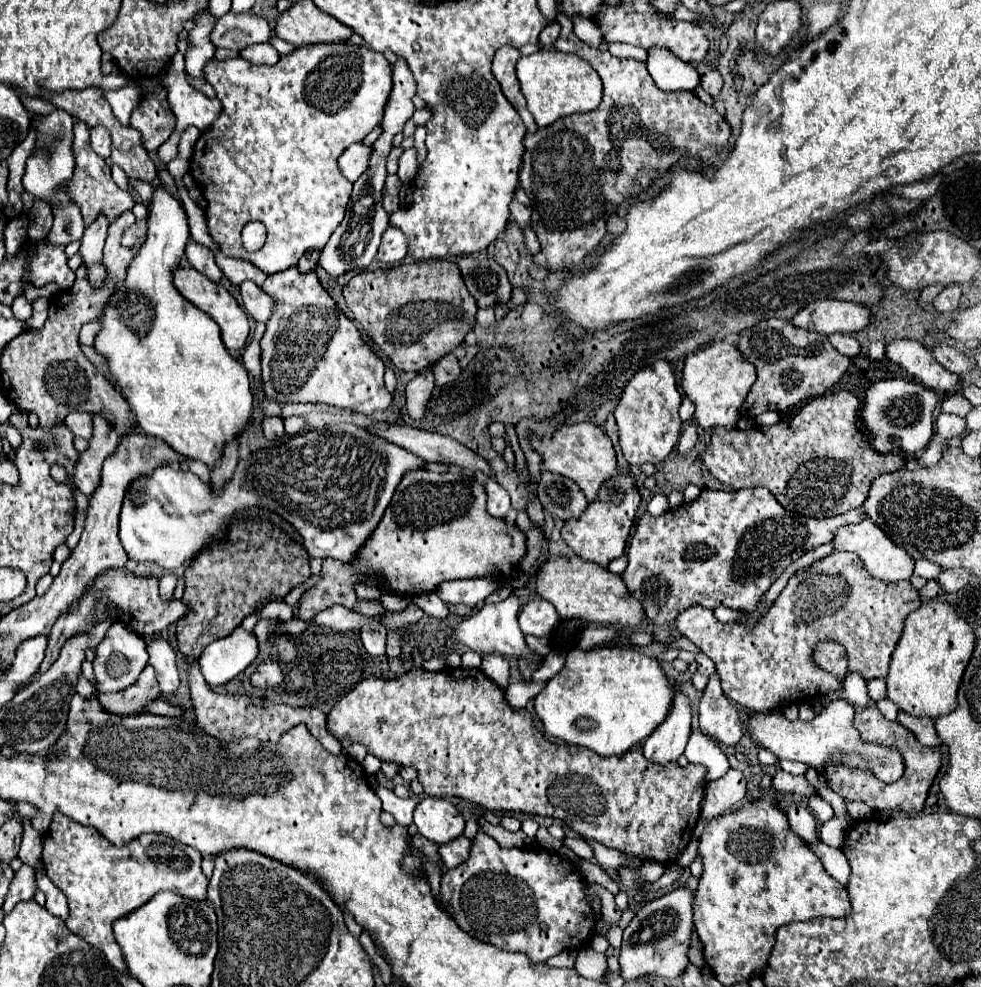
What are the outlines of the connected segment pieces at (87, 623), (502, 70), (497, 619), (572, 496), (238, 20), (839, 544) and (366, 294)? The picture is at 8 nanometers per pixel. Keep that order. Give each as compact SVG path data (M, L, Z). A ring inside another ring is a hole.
M128 568L104 570L94 578L94 582L84 592L84 596L80 600L76 600L52 626L52 632L48 636L46 658L42 660L40 670L34 678L38 678L44 670L48 670L52 666L52 662L58 658L60 648L64 646L64 642L68 638L88 634L96 622L104 622L116 610L118 610L118 620L122 620L132 632L136 632L140 636L150 636L150 634L164 630L170 624L176 624L180 618L184 618L184 614L188 614L190 606L184 600L162 600L160 592L158 592L156 576L138 576Z
M502 46L496 54L494 54L494 62L492 62L492 74L498 80L502 94L508 98L508 102L516 108L516 112L522 116L524 126L528 132L534 132L538 126L532 118L532 114L526 108L526 100L520 92L520 84L516 78L516 62L520 58L520 52L512 46Z
M508 596L506 600L498 602L498 604L486 604L482 610L478 610L474 616L466 618L454 632L454 638L462 644L466 644L470 650L474 652L500 652L508 658L516 658L516 660L524 660L528 664L536 664L540 666L544 656L532 652L526 646L524 634L518 626L518 610L520 610L520 602L516 596Z
M554 472L542 474L536 494L544 510L564 522L578 518L588 506L584 492L576 486L576 482Z
M228 12L226 16L218 18L216 28L212 30L212 42L218 48L228 48L228 50L244 50L246 46L258 44L258 42L268 42L272 36L272 30L268 22L254 14L232 14Z
M864 518L858 524L840 526L836 530L836 536L834 536L832 542L834 542L834 550L854 552L862 560L868 574L872 574L872 578L878 578L878 580L884 580L884 582L900 582L900 580L908 580L912 576L914 560L908 556L906 550L892 544L892 540L888 540L888 536L870 518Z
M426 260L414 264L398 264L396 268L388 270L374 270L374 272L360 272L356 274L342 290L348 308L352 310L354 318L362 324L368 338L390 358L390 362L400 370L414 370L422 372L430 364L438 362L444 354L452 348L460 346L464 336L476 324L476 302L464 286L460 270L454 262L448 260Z

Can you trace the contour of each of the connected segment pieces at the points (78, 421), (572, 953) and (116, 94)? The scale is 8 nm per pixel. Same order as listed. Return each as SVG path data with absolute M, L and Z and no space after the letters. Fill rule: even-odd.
M70 412L64 418L64 424L72 430L72 434L76 438L84 438L88 440L92 436L92 416L84 414L84 412Z
M564 950L564 954L548 958L546 964L554 968L573 968L578 953L579 950Z
M128 82L124 88L120 90L108 90L104 92L108 104L112 106L118 122L122 126L128 126L128 120L130 120L130 114L132 110L140 104L142 100L142 88L138 82Z

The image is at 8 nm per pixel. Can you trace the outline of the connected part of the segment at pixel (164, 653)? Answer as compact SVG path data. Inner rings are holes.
M150 640L148 654L150 654L150 664L156 670L156 678L160 682L162 694L172 696L180 686L174 648L166 640Z

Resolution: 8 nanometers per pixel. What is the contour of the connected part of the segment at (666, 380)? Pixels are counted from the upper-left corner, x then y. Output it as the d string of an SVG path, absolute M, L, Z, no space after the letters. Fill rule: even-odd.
M656 360L652 366L640 370L624 388L624 394L618 402L618 408L614 412L618 434L620 434L620 446L624 452L624 458L630 466L640 466L644 462L658 464L662 462L672 450L674 444L680 438L680 392L676 390L676 378L672 374L672 366L666 360Z

